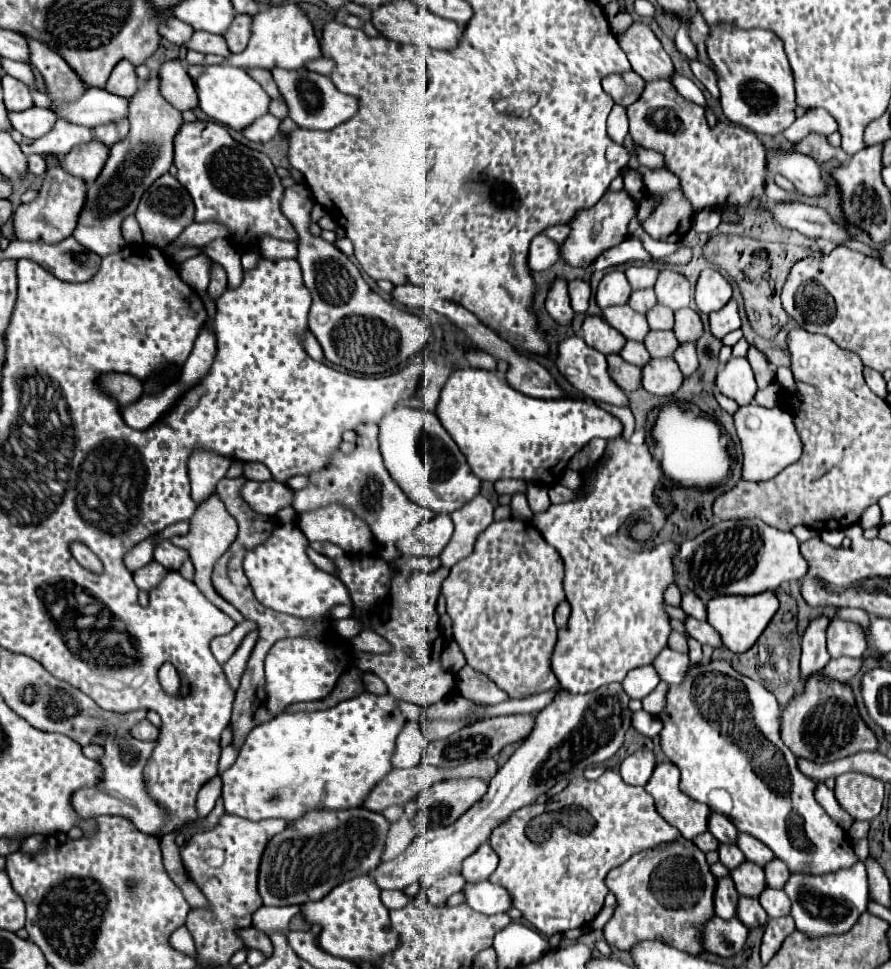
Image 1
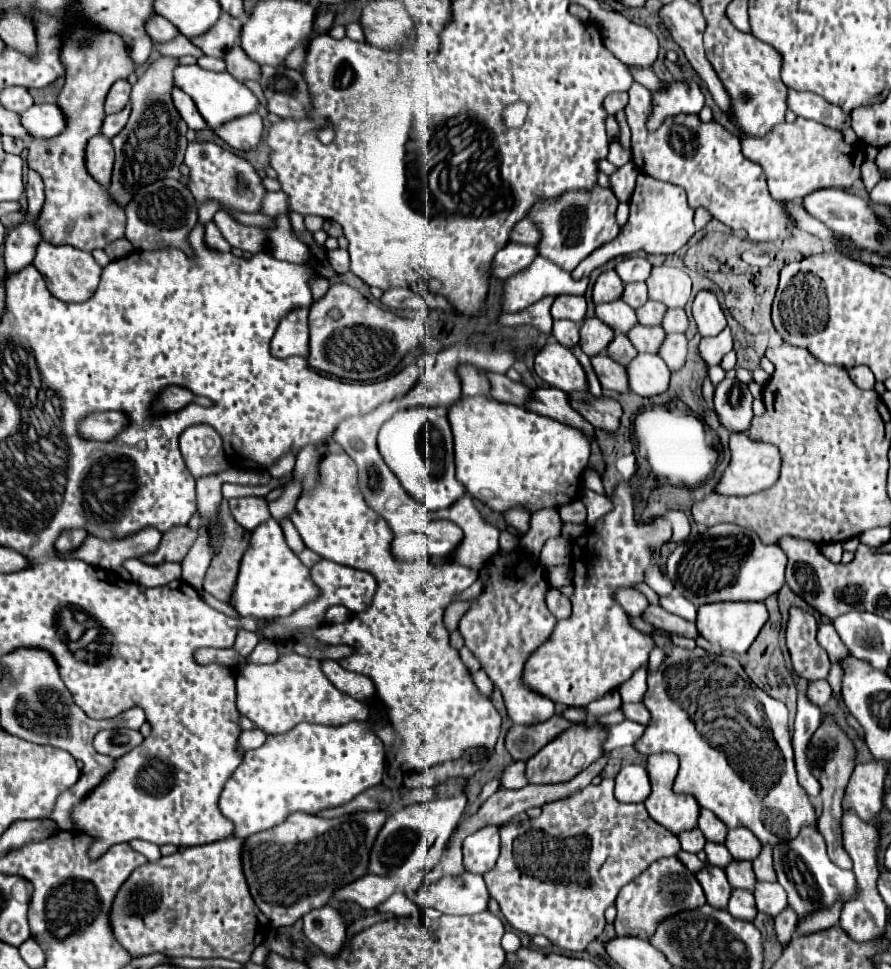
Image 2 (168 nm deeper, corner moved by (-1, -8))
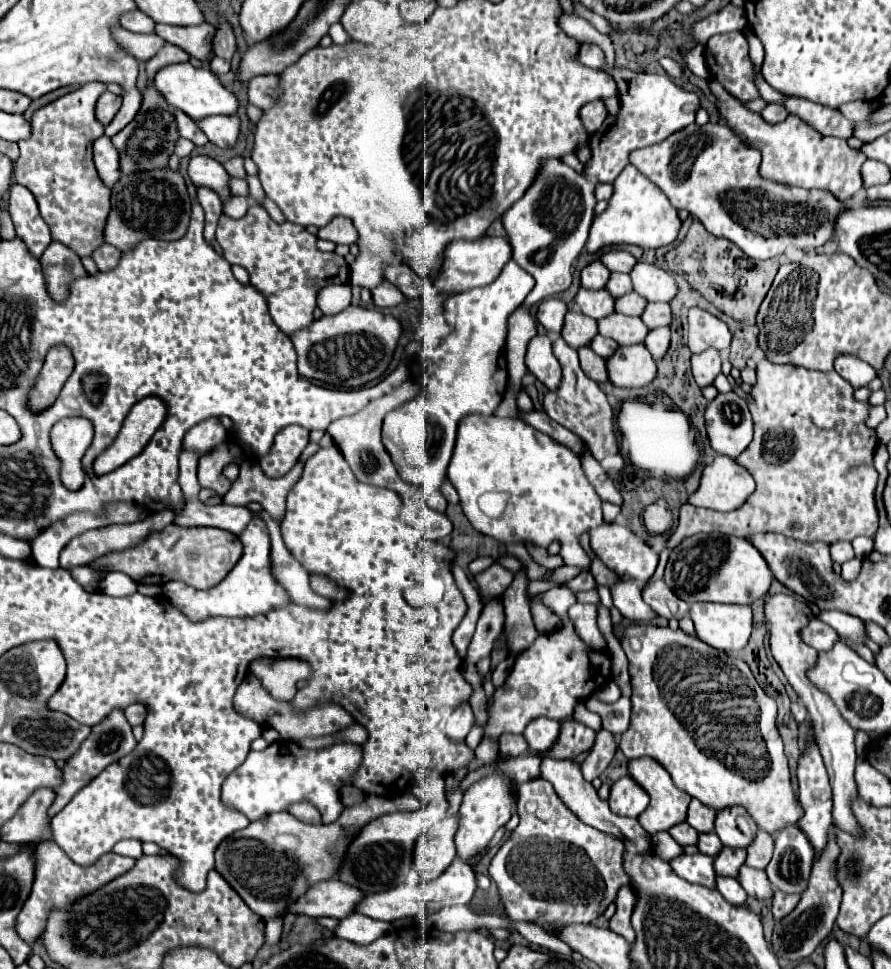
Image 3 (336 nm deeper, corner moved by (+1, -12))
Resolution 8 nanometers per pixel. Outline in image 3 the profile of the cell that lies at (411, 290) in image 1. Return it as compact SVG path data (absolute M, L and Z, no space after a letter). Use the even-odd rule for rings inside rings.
M384 281L376 289L372 289L372 299L374 299L376 307L396 307L396 305L404 303L406 297L390 281Z

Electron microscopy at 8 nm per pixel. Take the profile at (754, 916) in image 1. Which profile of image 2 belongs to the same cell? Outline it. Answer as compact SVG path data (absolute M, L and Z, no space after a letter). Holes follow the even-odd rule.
M732 889L732 895L730 895L730 901L728 901L726 909L732 917L754 921L754 917L756 917L754 895L746 889Z

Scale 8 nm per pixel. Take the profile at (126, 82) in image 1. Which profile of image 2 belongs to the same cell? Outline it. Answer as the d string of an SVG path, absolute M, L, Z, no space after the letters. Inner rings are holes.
M120 79L116 81L110 91L108 91L108 97L106 97L106 115L110 113L118 113L126 107L128 99L130 99L130 83L126 79Z

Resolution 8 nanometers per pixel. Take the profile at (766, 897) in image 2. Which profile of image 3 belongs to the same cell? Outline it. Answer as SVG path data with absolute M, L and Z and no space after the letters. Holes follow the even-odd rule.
M744 865L744 867L740 869L738 881L740 881L740 885L744 887L744 891L746 891L750 897L754 897L754 899L758 899L758 901L768 901L768 899L772 899L774 887L772 887L772 883L768 881L766 871L752 869L752 867L746 867L746 865Z

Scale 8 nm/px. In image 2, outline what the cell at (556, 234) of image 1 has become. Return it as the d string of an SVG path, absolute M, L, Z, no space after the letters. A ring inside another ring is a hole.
M522 219L510 231L510 241L524 243L524 245L536 245L538 243L538 229L534 229L534 223L530 223L530 219Z

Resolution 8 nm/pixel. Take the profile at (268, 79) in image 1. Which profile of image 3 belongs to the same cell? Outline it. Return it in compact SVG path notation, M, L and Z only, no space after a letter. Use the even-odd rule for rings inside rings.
M220 23L218 25L218 31L216 31L216 41L214 41L214 55L218 57L224 57L226 61L230 61L236 53L236 39L234 39L234 33L230 29L228 23Z

